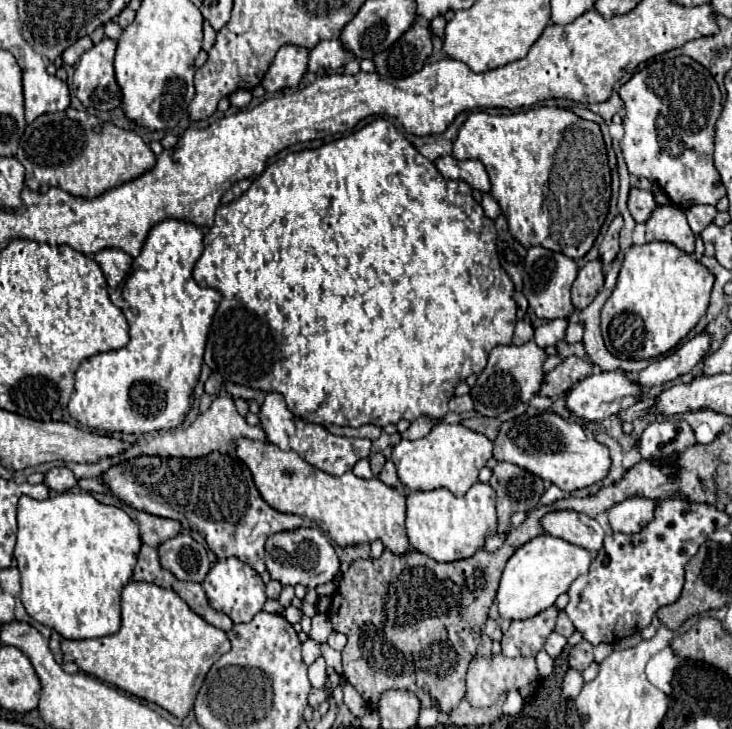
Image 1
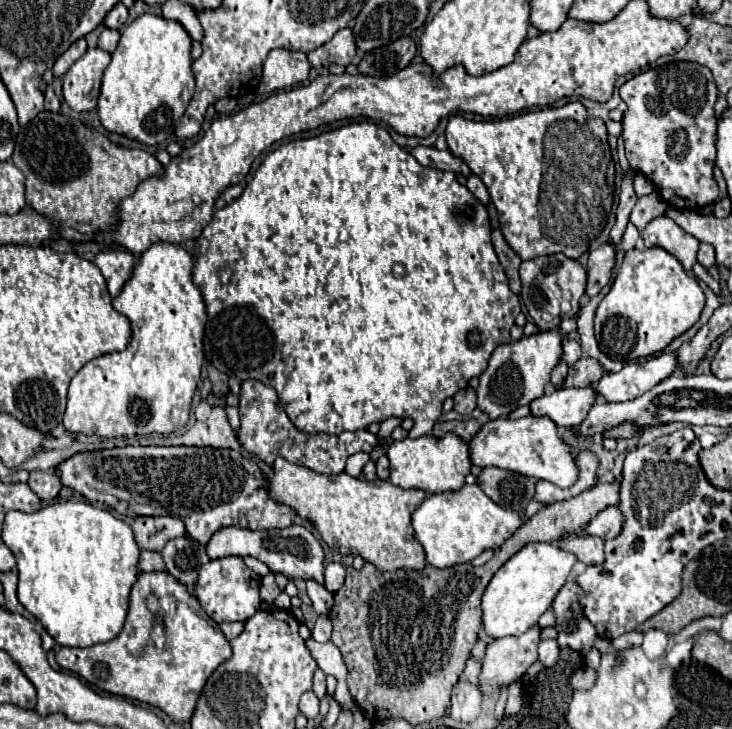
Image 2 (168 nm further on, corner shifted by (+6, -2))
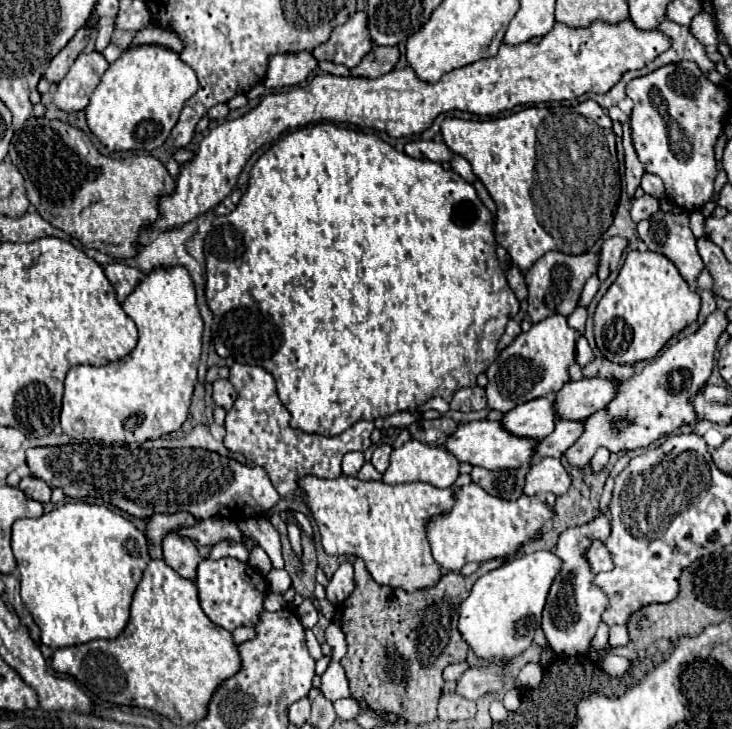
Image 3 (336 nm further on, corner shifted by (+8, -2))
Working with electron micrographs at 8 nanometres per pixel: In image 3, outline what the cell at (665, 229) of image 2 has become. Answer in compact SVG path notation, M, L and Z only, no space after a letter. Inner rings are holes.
M659 210L655 216L639 222L639 238L647 244L647 248L651 252L659 252L659 254L667 256L675 264L675 268L679 270L679 274L685 278L685 282L689 282L689 284L693 284L699 278L701 270L705 268L699 252L697 252L695 236L693 236L693 232L689 228L689 216L687 214L661 212Z

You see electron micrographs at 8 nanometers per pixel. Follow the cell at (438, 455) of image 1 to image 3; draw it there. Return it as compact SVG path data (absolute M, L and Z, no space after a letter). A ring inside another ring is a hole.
M409 440L391 452L391 464L383 474L385 484L427 482L437 488L451 488L459 476L459 462L445 448Z

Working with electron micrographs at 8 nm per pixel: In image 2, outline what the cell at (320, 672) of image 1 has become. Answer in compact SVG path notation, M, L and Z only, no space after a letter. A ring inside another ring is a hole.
M315 670L315 674L313 674L313 692L315 692L315 696L321 700L321 698L325 698L325 694L327 694L327 690L325 690L325 674L323 674L323 670Z

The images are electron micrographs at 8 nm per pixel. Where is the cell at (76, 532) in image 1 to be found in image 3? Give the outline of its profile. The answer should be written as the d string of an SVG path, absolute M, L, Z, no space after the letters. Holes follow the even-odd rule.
M67 502L41 518L25 518L13 524L11 548L21 572L21 598L41 630L41 642L49 648L83 644L95 638L117 638L129 622L133 592L147 566L147 538L127 518L85 502Z

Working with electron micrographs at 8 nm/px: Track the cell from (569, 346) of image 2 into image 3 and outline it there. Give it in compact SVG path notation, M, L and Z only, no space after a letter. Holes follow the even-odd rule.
M585 336L577 338L577 364L579 366L587 366L593 360L593 350L589 346L589 342L585 340Z

